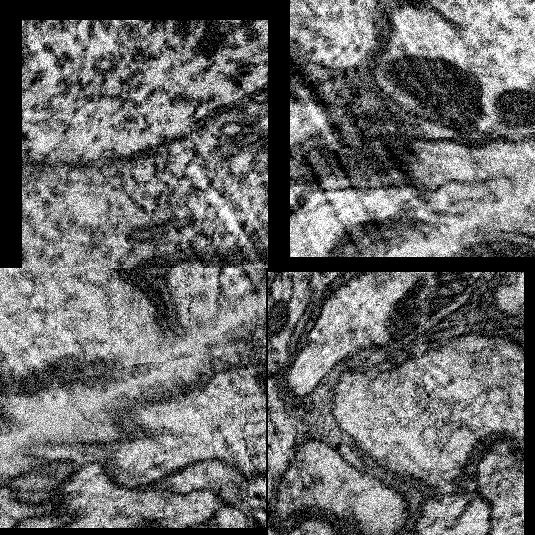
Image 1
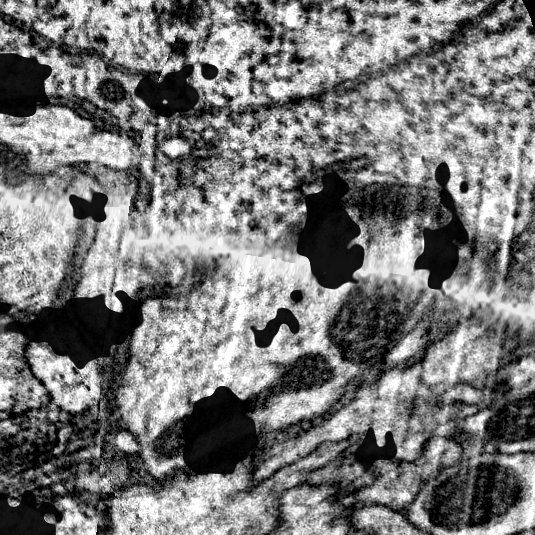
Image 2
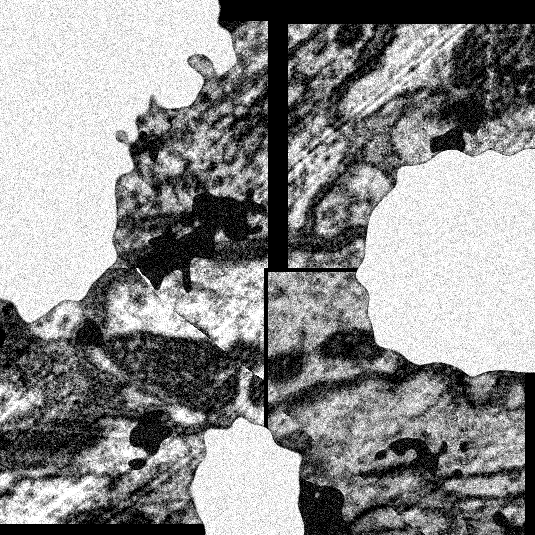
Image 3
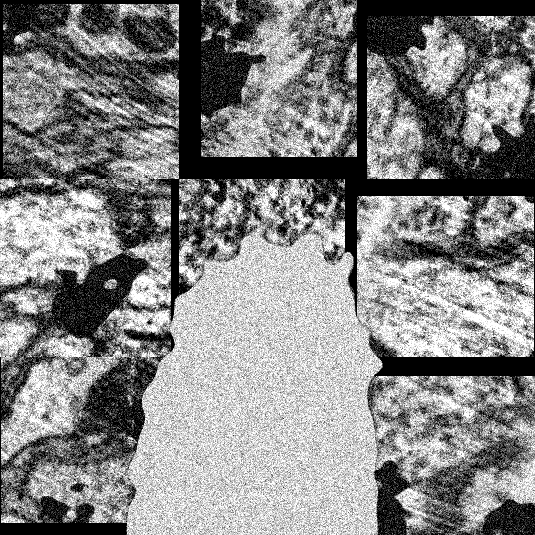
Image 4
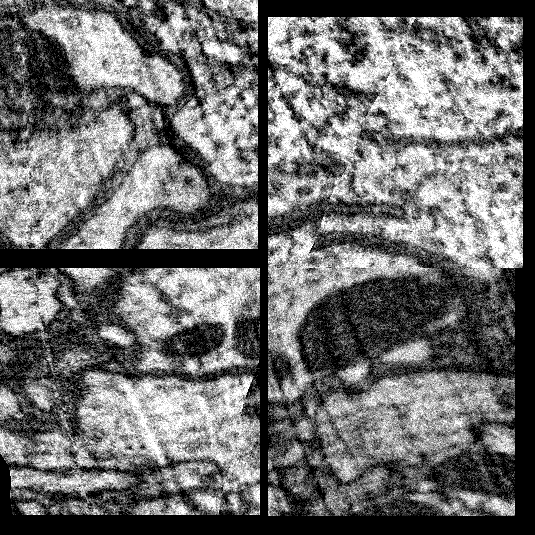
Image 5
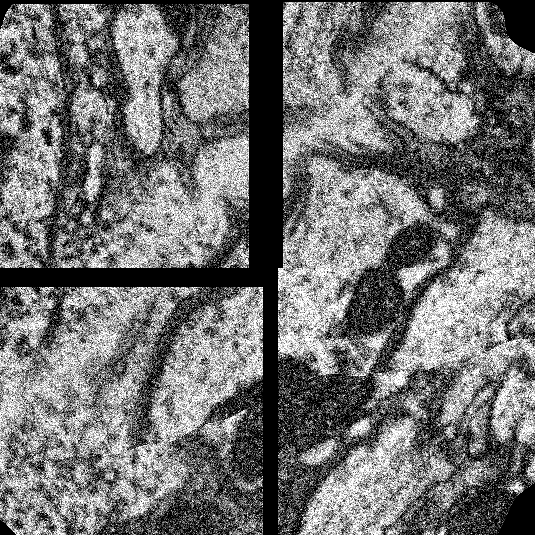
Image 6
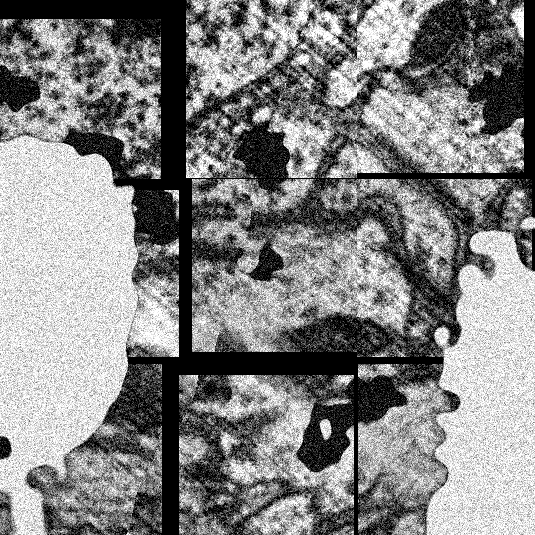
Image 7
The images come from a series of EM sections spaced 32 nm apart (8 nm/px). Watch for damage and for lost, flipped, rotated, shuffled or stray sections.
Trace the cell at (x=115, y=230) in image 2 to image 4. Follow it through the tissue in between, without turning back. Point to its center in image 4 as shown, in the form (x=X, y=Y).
(x=520, y=203)

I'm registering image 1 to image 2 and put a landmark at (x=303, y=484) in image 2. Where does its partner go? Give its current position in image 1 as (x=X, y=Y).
(x=72, y=470)

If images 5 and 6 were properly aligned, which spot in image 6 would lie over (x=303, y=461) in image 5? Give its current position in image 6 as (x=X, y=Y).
(x=457, y=418)

